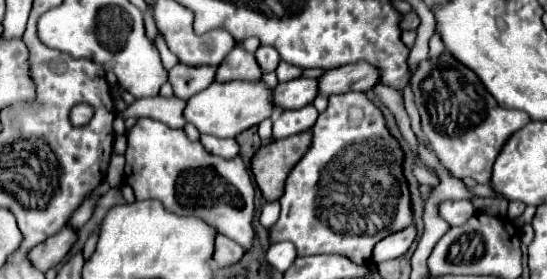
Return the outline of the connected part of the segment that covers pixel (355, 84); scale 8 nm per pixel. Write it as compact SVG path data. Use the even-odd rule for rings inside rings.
M368 63L342 65L336 69L328 69L322 77L318 77L318 95L330 97L334 93L348 91L370 91L378 83L378 71Z

